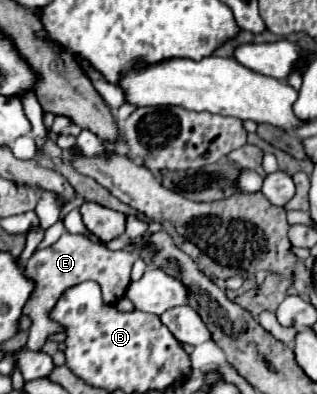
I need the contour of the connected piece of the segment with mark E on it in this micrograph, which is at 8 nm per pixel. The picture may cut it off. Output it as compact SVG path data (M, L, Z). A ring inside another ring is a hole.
M61 236L53 246L35 250L23 270L23 274L27 274L31 282L35 282L35 294L31 294L31 302L27 302L27 306L23 308L23 312L33 320L33 326L29 328L27 348L39 352L49 334L63 330L57 322L47 316L47 312L55 306L55 302L67 288L85 280L95 280L101 286L103 300L107 304L115 304L117 300L121 300L127 284L131 282L129 276L135 260L135 255L126 250L110 250L102 244L87 240L85 236Z

